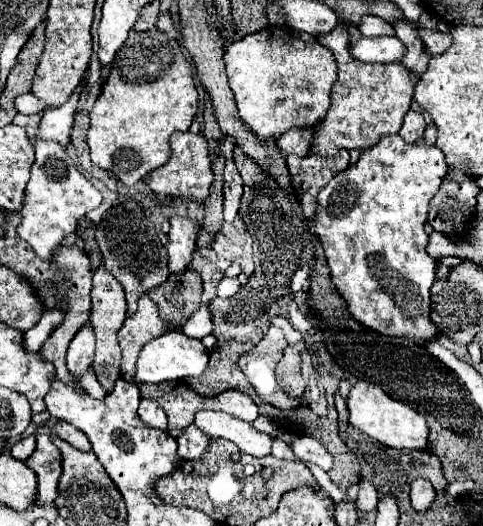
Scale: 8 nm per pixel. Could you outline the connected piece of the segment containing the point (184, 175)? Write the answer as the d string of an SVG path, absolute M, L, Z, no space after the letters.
M173 132L171 134L171 158L167 164L151 172L151 178L147 180L149 188L163 200L165 196L181 196L181 198L193 198L203 202L209 194L209 186L213 182L213 170L211 170L211 158L207 140L203 134L193 132Z

